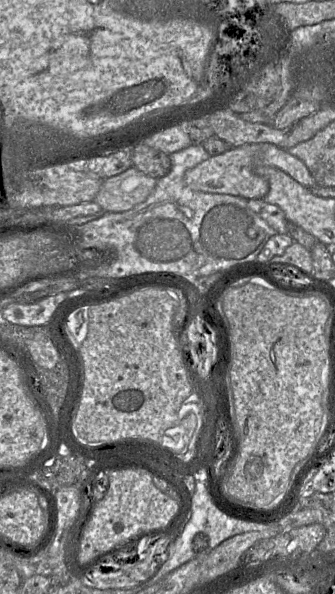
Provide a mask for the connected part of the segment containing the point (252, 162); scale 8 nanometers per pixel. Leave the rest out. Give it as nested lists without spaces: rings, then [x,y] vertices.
[[[271,143],[245,144],[233,147],[222,154],[210,156],[185,173],[185,183],[194,191],[263,199],[269,191],[269,183],[256,174],[256,167],[276,167],[307,188],[317,185],[303,161],[288,153],[286,149]]]

